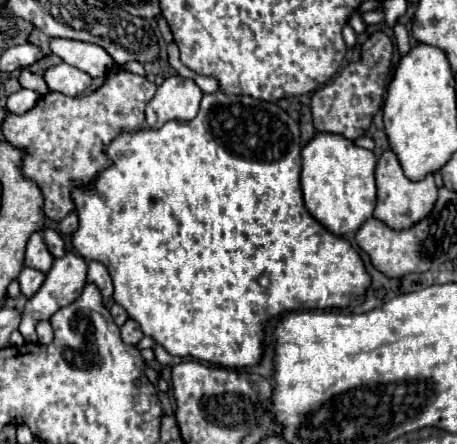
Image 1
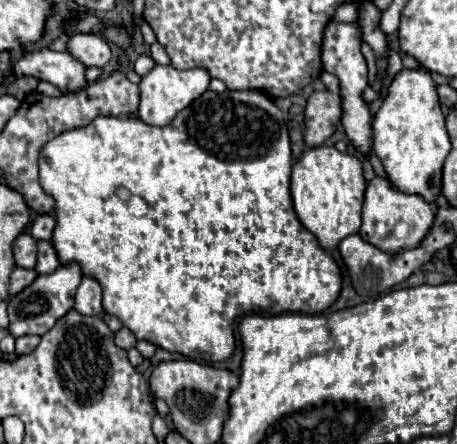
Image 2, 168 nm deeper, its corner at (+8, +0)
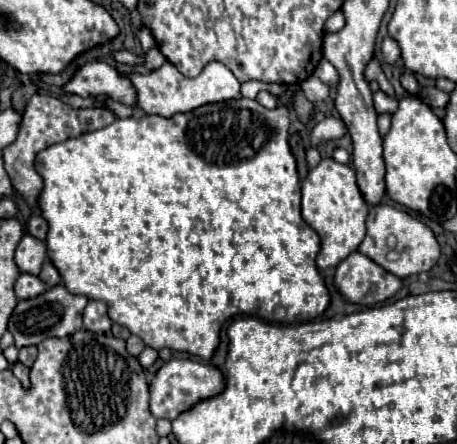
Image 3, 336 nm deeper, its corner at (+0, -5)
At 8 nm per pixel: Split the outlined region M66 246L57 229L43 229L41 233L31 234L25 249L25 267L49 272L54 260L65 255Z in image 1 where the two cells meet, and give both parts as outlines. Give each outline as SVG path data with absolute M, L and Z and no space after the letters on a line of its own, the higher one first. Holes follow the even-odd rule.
M43 229L42 236L44 243L48 247L48 251L51 252L54 259L61 258L61 256L65 255L67 243L64 242L63 235L60 235L57 229Z
M42 232L31 234L25 249L25 267L47 273L52 268L54 260L54 256L44 243Z

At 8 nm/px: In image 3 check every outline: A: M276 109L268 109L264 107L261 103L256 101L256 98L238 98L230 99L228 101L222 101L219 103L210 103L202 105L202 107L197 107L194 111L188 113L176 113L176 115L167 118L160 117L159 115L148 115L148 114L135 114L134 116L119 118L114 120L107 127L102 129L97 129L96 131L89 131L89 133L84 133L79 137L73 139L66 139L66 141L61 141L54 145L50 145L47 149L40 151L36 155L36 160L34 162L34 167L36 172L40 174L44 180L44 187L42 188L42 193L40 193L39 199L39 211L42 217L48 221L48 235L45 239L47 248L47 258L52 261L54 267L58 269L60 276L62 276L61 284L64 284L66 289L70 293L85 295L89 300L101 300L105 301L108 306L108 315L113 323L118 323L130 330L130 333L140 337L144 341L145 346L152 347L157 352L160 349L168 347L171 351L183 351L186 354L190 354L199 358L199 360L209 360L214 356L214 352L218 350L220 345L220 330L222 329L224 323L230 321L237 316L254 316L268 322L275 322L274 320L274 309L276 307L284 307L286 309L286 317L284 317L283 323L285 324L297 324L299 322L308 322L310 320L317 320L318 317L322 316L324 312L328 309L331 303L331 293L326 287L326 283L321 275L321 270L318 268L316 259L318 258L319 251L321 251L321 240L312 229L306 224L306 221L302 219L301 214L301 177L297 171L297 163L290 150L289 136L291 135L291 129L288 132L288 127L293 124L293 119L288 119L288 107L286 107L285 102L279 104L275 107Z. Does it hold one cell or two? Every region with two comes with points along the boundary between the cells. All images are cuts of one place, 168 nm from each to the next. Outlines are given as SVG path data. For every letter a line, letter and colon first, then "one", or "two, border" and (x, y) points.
A: one

